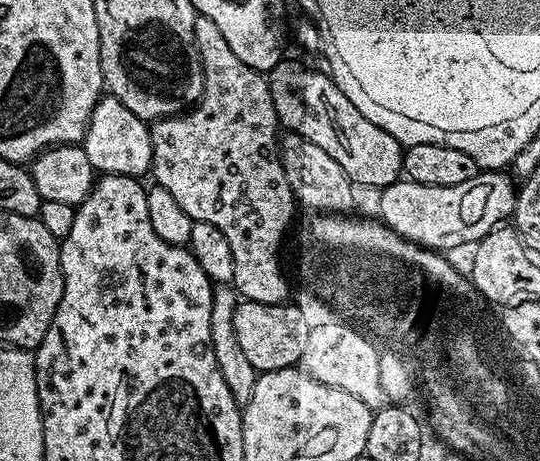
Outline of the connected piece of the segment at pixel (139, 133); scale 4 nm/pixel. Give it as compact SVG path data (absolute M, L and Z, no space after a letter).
M110 93L104 94L100 98L99 104L93 109L91 120L87 126L87 134L83 136L81 146L85 157L89 157L89 165L103 175L143 177L143 174L146 176L151 170L153 145L151 144L150 126L133 113L129 113L129 109L125 109L125 105L121 105L121 101L117 101Z

